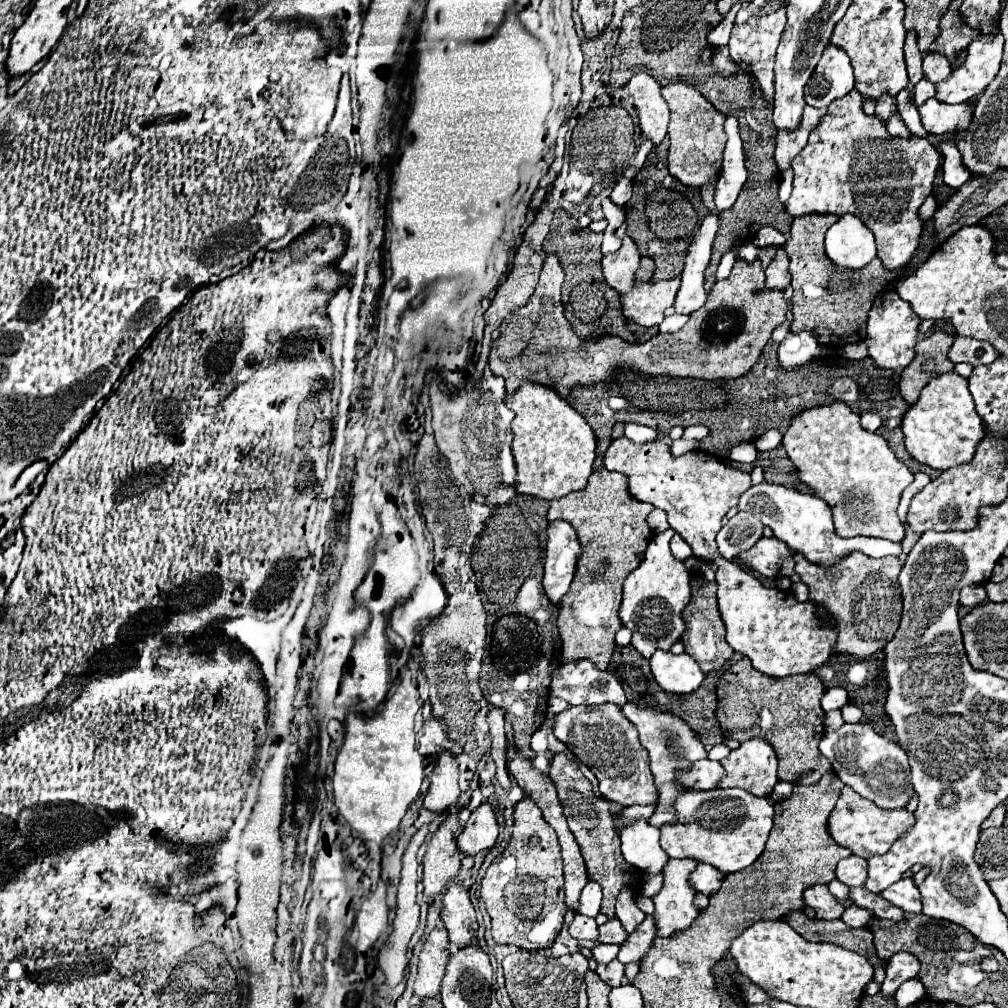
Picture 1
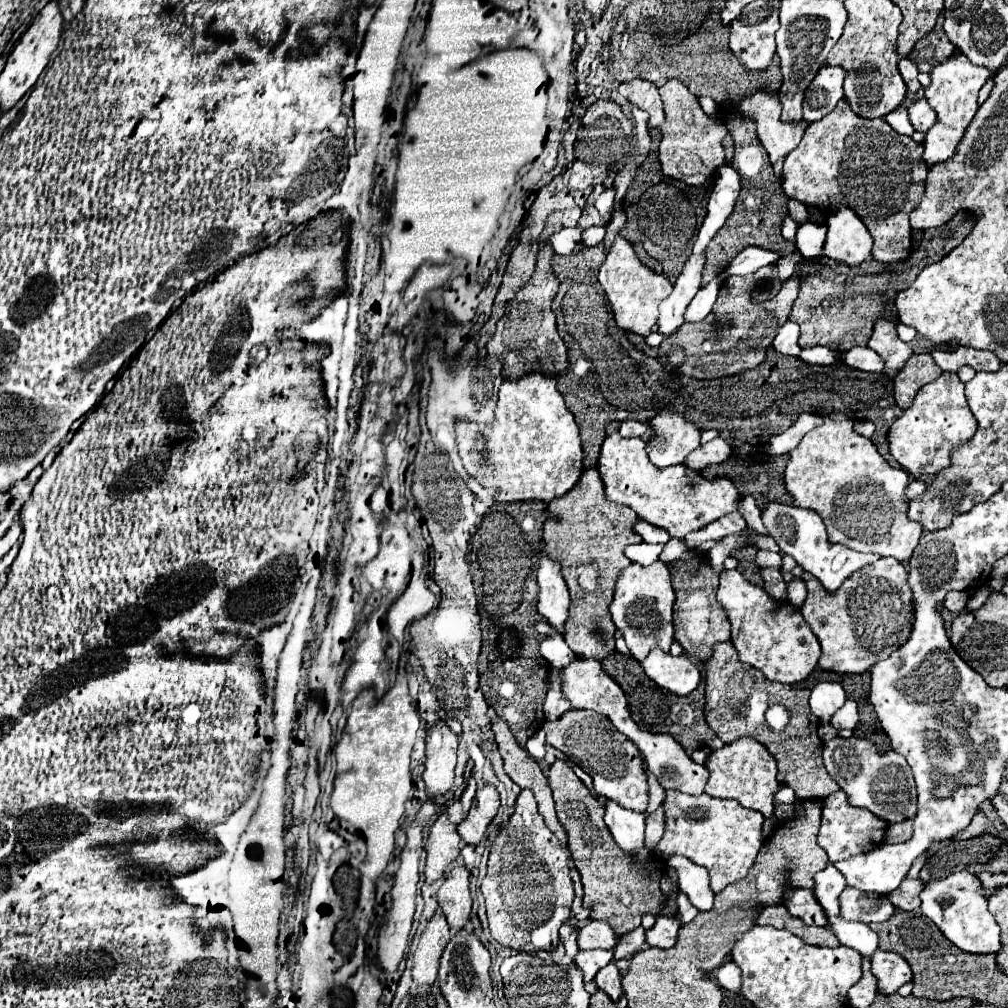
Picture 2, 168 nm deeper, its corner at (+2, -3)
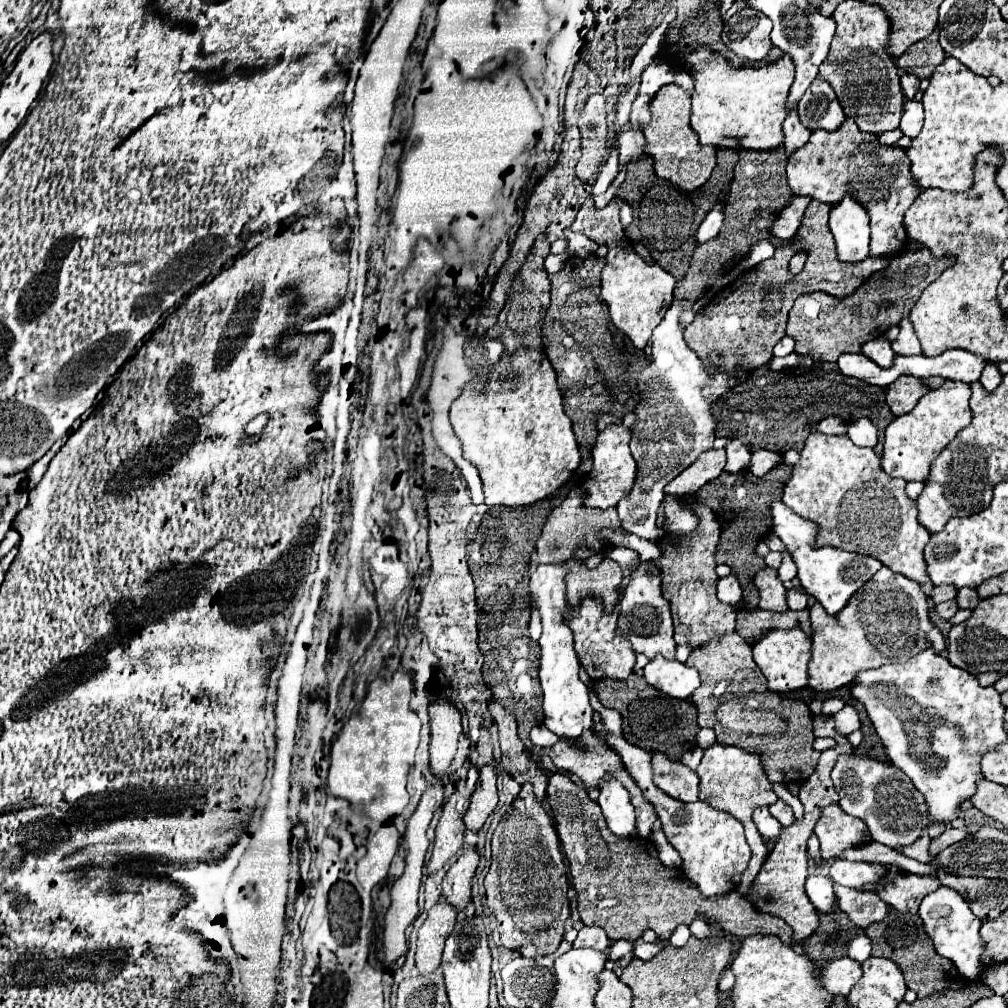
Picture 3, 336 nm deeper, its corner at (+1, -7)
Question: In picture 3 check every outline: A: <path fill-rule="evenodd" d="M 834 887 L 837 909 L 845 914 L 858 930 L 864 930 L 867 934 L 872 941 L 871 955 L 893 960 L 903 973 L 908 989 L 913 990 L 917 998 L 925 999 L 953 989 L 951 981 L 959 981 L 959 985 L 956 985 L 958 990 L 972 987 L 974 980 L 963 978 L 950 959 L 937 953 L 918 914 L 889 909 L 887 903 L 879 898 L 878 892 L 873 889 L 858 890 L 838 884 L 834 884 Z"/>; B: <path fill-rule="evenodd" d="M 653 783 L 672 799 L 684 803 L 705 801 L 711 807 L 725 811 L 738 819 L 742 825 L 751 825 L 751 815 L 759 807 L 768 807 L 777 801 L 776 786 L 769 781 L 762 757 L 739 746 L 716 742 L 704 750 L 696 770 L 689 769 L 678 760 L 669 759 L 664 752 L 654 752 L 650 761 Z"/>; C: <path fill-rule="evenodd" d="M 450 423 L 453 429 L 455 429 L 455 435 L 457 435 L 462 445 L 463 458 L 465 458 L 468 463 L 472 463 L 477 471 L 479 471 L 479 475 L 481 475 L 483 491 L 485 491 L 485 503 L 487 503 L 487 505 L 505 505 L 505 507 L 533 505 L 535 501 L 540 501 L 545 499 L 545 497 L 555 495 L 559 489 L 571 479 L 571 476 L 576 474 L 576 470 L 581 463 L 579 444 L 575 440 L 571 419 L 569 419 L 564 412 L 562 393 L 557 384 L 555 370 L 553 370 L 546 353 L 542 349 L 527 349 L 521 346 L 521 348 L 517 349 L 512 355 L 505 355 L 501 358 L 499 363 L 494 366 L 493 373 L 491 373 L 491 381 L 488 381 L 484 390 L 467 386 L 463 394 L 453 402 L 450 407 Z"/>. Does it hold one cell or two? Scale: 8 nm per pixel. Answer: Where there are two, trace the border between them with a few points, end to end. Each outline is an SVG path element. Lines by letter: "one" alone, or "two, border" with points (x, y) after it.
A: two, border (889, 909), (880, 921), (873, 922), (863, 929)
B: two, border (696, 770), (695, 774), (699, 779), (699, 799)
C: one

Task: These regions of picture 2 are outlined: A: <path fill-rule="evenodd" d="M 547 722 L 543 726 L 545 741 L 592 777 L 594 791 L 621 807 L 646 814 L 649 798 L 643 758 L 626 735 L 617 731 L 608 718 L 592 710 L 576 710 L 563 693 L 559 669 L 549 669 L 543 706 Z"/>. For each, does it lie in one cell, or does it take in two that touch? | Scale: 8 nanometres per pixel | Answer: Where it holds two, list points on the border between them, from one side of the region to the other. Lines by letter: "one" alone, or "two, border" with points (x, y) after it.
A: two, border (573, 708), (555, 720), (547, 722)

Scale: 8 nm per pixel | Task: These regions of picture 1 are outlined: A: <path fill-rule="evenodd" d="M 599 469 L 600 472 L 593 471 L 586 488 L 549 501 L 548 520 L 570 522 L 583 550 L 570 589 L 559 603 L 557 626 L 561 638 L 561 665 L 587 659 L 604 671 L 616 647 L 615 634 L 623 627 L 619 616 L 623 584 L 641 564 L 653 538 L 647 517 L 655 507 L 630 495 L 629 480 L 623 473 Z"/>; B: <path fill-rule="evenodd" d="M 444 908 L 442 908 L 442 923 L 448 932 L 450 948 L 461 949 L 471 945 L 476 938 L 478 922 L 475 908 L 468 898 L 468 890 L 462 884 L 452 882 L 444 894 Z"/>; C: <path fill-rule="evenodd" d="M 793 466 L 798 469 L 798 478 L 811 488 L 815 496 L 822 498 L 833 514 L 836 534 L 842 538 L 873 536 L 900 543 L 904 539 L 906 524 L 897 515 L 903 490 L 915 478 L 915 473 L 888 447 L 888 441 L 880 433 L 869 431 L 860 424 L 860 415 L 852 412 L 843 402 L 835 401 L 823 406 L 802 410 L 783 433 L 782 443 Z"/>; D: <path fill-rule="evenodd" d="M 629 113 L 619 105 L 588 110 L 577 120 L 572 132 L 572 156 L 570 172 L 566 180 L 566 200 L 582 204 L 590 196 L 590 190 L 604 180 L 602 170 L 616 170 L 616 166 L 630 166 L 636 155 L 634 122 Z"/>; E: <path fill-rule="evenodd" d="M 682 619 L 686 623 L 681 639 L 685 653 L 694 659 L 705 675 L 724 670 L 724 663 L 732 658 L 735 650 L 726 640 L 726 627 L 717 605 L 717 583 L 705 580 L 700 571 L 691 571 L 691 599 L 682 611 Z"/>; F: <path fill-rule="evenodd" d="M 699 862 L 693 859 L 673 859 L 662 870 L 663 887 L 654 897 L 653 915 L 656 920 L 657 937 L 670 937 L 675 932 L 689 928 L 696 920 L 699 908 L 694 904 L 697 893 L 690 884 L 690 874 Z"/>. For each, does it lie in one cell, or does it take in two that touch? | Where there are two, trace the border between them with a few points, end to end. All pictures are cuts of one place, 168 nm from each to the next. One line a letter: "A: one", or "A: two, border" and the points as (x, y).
A: one
B: one
C: one
D: one
E: one
F: one

